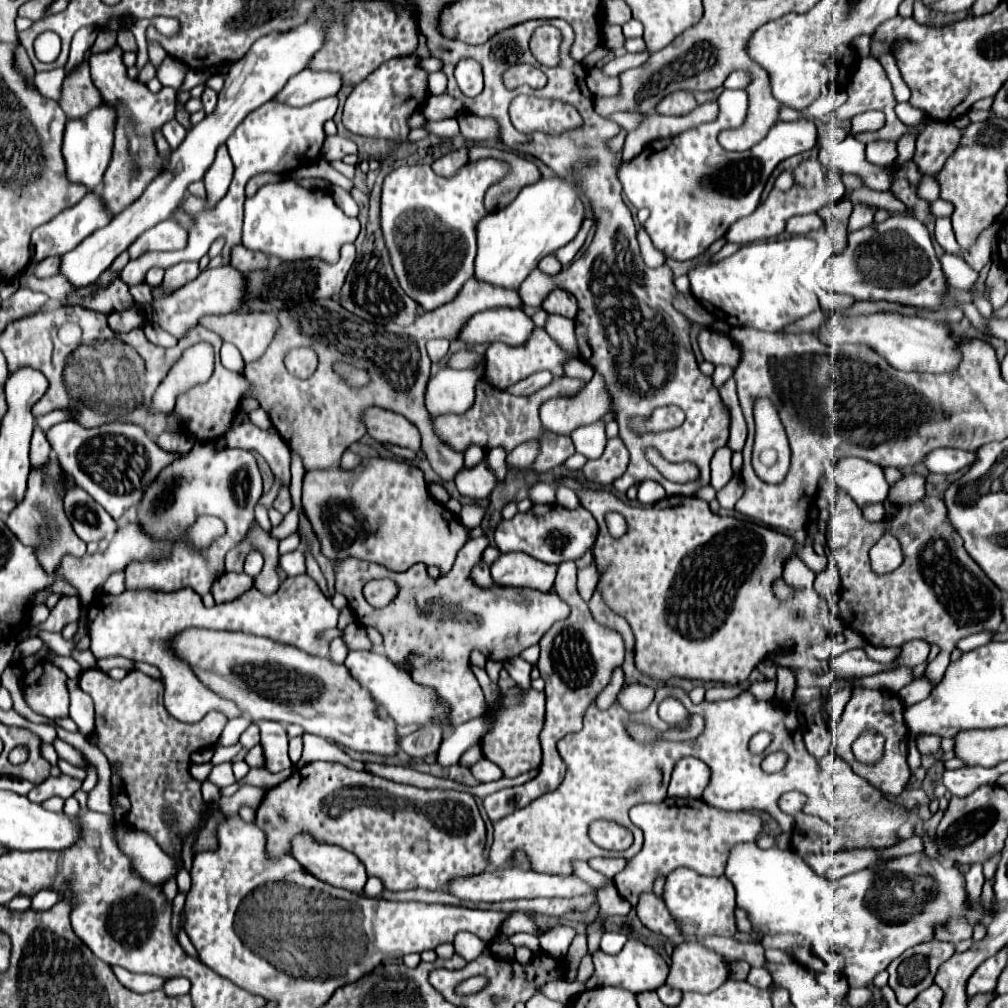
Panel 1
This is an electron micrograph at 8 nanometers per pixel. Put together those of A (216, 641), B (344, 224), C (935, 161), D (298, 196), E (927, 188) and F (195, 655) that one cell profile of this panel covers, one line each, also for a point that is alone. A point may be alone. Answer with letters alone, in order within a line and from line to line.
A F
B D
C
E

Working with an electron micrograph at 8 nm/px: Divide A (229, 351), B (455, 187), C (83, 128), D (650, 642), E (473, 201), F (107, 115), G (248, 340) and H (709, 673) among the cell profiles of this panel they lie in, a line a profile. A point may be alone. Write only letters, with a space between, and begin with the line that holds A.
A
B E
C F
D H
G

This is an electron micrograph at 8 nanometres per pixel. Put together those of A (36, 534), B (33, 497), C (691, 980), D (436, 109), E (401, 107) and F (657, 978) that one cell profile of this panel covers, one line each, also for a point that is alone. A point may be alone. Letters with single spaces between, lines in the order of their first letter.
A B
C
D
E
F

